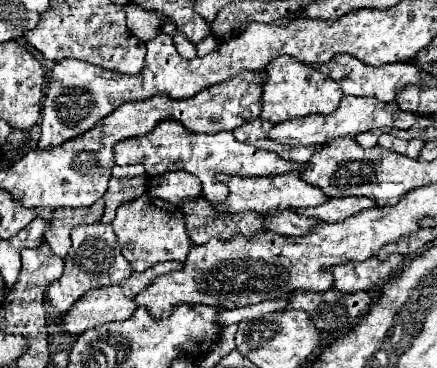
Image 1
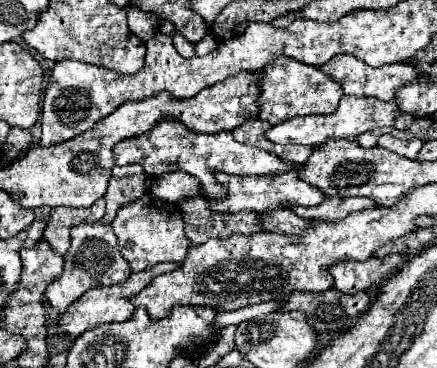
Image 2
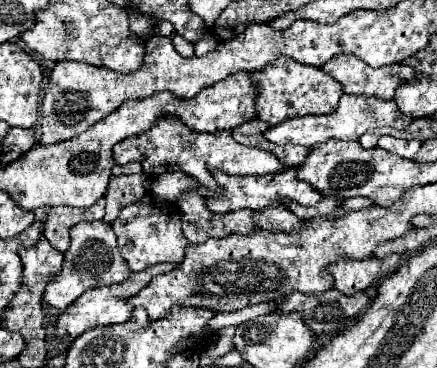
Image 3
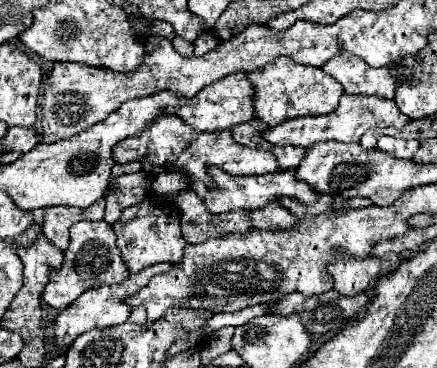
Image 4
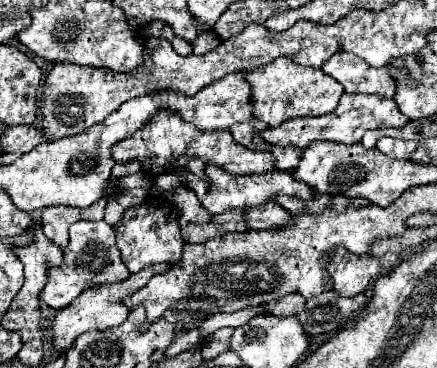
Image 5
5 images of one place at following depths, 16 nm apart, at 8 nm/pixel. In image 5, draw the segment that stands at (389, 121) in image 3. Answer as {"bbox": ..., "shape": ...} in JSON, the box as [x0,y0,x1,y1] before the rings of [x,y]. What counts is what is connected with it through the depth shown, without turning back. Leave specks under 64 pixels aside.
{"bbox":[260,94,410,148],"shape":[[[342,94],[340,104],[332,114],[312,116],[312,118],[308,118],[308,116],[306,118],[292,118],[288,122],[282,122],[280,126],[266,128],[260,136],[274,146],[308,148],[314,142],[324,142],[324,140],[354,144],[354,142],[360,142],[362,134],[370,128],[388,128],[388,126],[402,128],[408,122],[410,122],[408,118],[404,118],[404,120],[400,118],[400,110],[394,100],[384,100],[380,96],[364,96],[364,94]]]}

